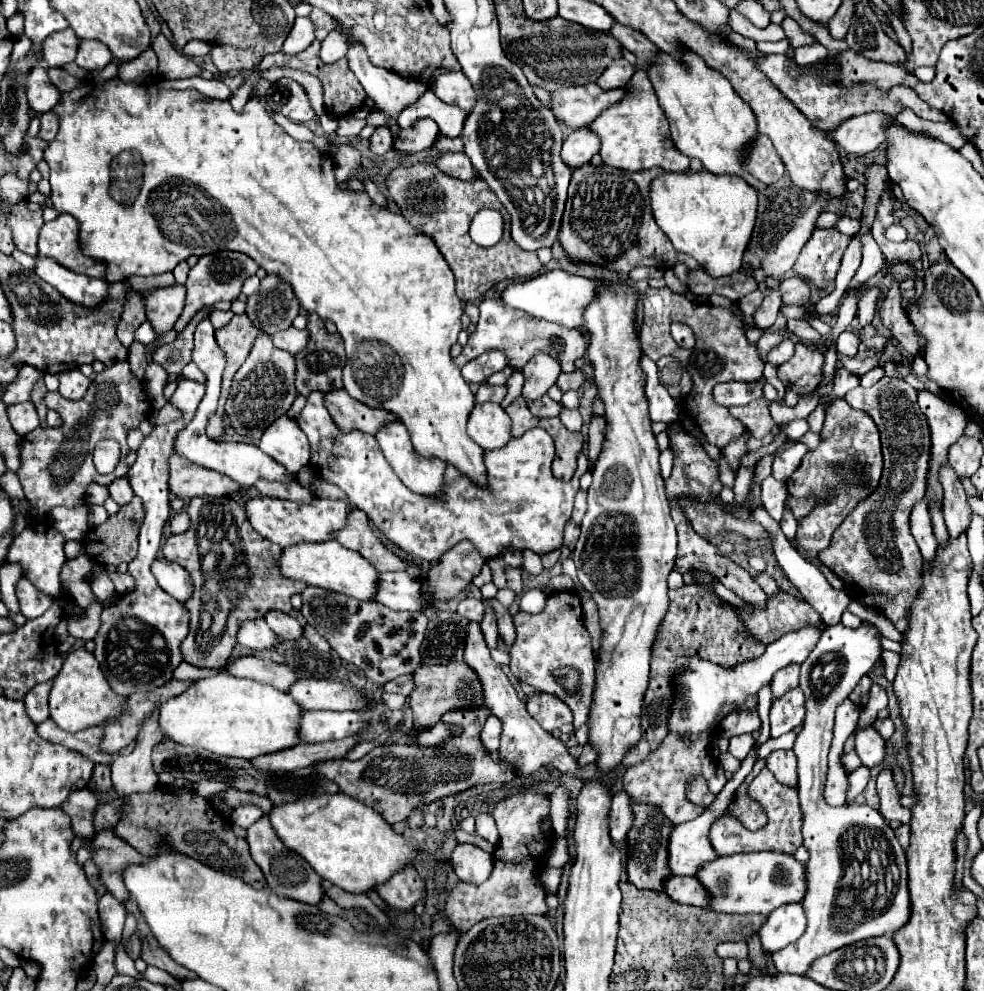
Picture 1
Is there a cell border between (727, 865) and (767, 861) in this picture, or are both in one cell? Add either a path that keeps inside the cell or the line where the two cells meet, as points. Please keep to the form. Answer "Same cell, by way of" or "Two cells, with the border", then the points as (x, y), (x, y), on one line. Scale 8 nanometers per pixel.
Same cell, by way of (747, 866)

